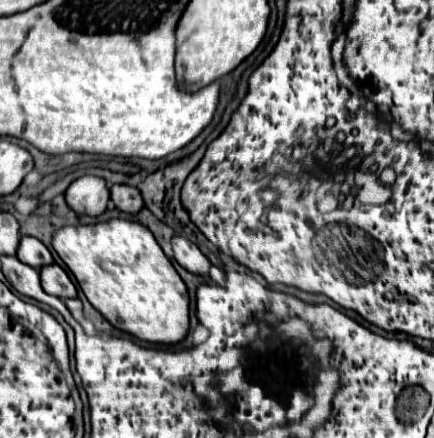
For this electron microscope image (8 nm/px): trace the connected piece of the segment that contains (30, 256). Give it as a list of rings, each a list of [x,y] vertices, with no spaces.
[[[21,237],[17,257],[19,257],[19,261],[31,265],[33,269],[41,269],[43,265],[55,263],[51,251],[35,237]]]

